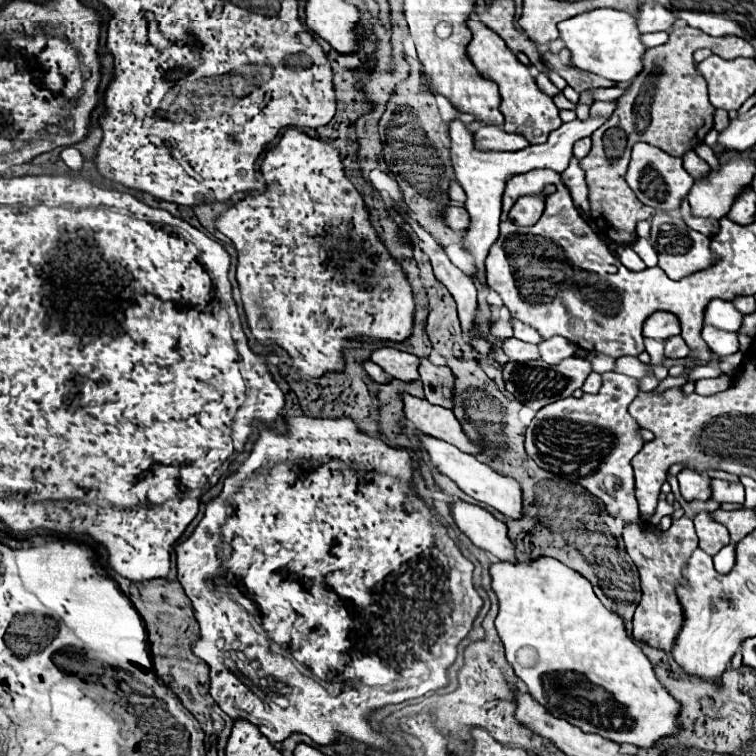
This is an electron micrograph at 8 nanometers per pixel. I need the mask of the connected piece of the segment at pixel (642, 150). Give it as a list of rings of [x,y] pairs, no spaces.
[[[635,143],[633,147],[633,155],[631,155],[631,163],[629,163],[629,171],[627,171],[627,183],[629,187],[635,191],[635,195],[649,207],[655,209],[677,209],[681,199],[689,193],[691,185],[695,183],[693,177],[683,169],[683,159],[681,157],[673,157],[667,151],[649,145],[649,143]]]

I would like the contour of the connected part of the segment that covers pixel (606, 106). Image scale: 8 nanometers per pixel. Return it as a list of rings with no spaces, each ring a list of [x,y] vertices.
[[[595,101],[593,105],[591,105],[591,117],[607,117],[607,115],[611,115],[613,113],[613,109],[615,109],[615,101]]]

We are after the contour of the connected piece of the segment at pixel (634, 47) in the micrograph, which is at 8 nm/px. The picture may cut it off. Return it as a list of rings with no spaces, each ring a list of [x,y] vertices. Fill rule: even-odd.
[[[615,9],[587,11],[559,23],[559,35],[579,69],[591,71],[611,81],[631,81],[643,69],[641,57],[645,53],[645,45],[639,39],[641,33],[637,31],[635,15]]]

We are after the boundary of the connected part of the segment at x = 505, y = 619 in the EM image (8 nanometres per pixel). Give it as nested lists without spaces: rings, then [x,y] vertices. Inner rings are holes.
[[[537,557],[537,559],[531,559],[531,561],[517,561],[517,563],[507,563],[507,561],[497,561],[489,567],[489,573],[491,573],[491,589],[495,591],[497,595],[497,601],[499,601],[499,615],[495,619],[495,627],[497,627],[497,633],[505,645],[505,655],[507,655],[507,661],[509,665],[513,667],[515,675],[527,685],[529,693],[555,717],[559,719],[567,719],[571,725],[579,727],[581,731],[585,733],[599,733],[601,737],[607,737],[615,743],[629,743],[629,745],[637,745],[637,747],[651,747],[657,739],[665,737],[665,735],[673,735],[675,733],[675,723],[677,723],[677,715],[679,715],[679,703],[665,691],[665,687],[657,681],[655,673],[653,673],[653,667],[649,663],[649,659],[645,657],[645,653],[629,639],[625,627],[623,627],[623,621],[613,615],[601,601],[599,597],[595,595],[591,583],[581,575],[577,573],[575,569],[563,565],[561,561],[553,559],[553,557]]]

